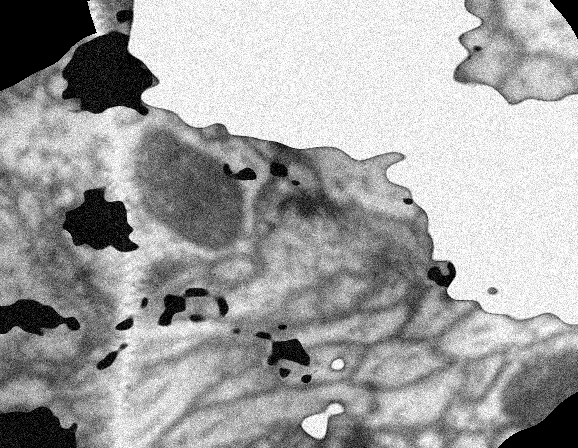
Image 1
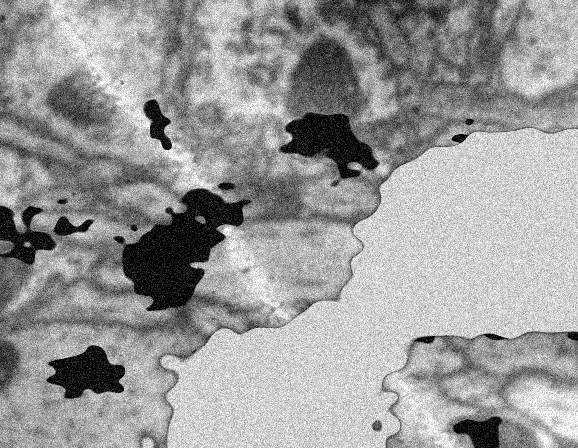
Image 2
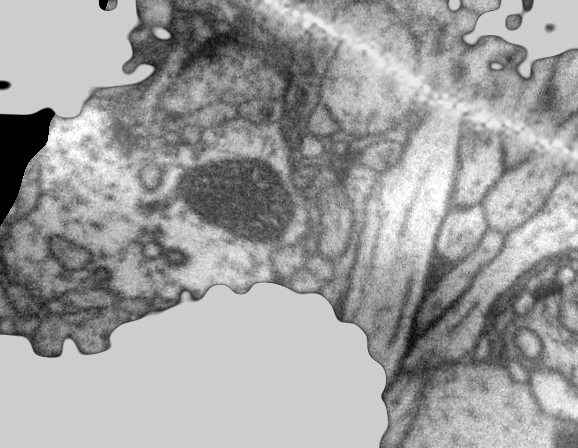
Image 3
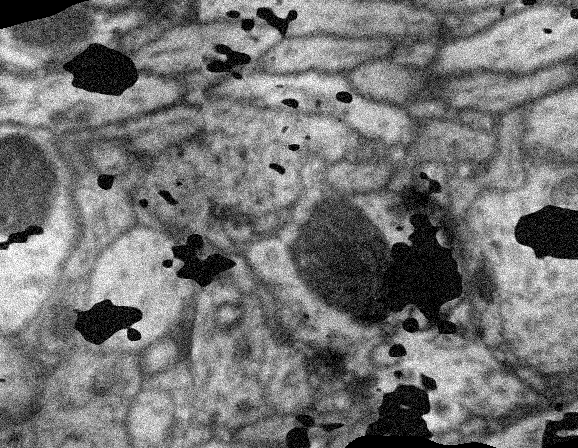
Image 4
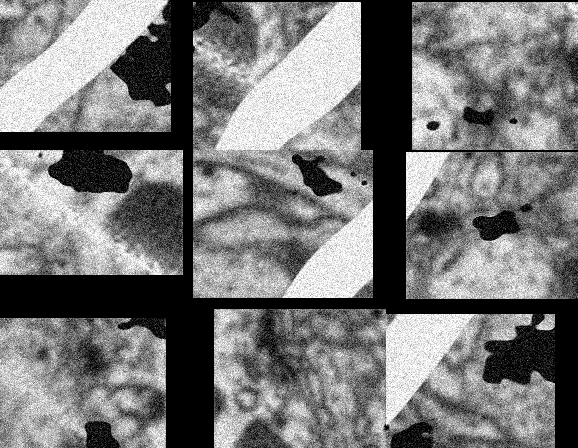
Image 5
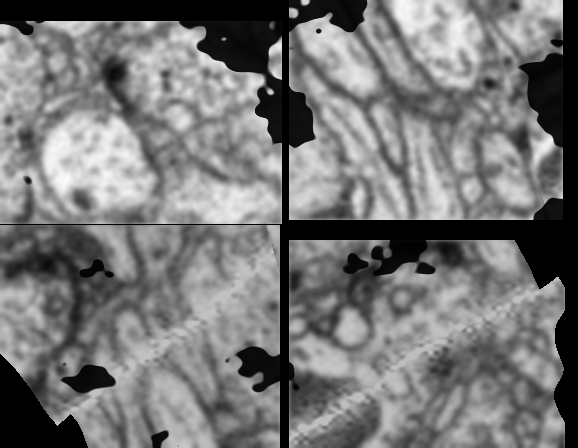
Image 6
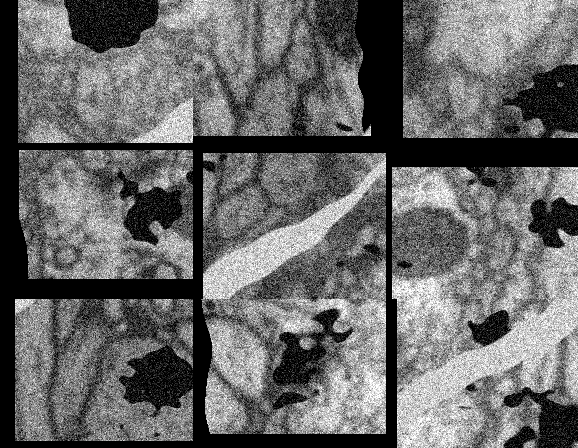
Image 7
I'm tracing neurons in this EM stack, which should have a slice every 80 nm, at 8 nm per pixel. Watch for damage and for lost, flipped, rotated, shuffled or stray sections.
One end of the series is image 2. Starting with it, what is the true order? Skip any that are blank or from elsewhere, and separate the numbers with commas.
2, 3, 7, 1, 4, 5, 6

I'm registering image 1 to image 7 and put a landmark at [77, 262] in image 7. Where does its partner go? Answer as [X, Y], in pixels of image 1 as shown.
[57, 106]

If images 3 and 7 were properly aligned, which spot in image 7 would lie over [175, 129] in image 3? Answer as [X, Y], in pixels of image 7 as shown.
[141, 156]

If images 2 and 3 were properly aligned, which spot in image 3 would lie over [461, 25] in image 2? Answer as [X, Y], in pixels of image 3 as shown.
[240, 69]

